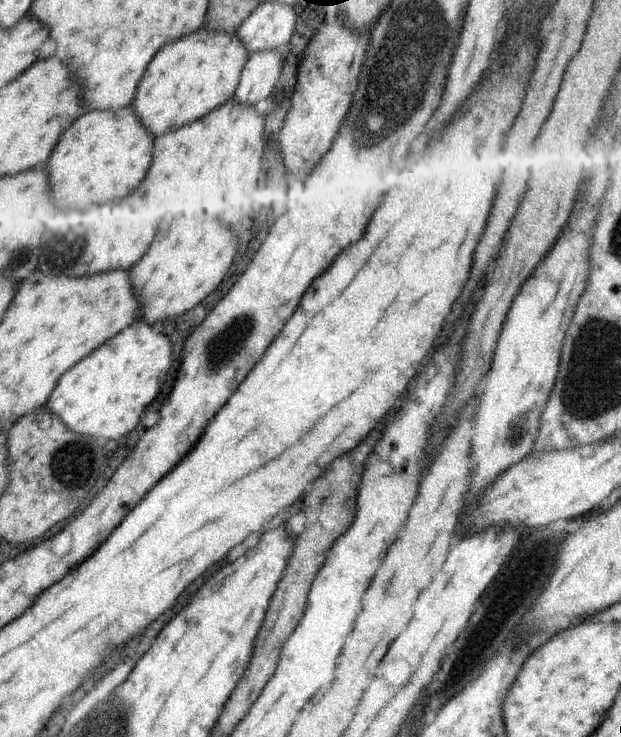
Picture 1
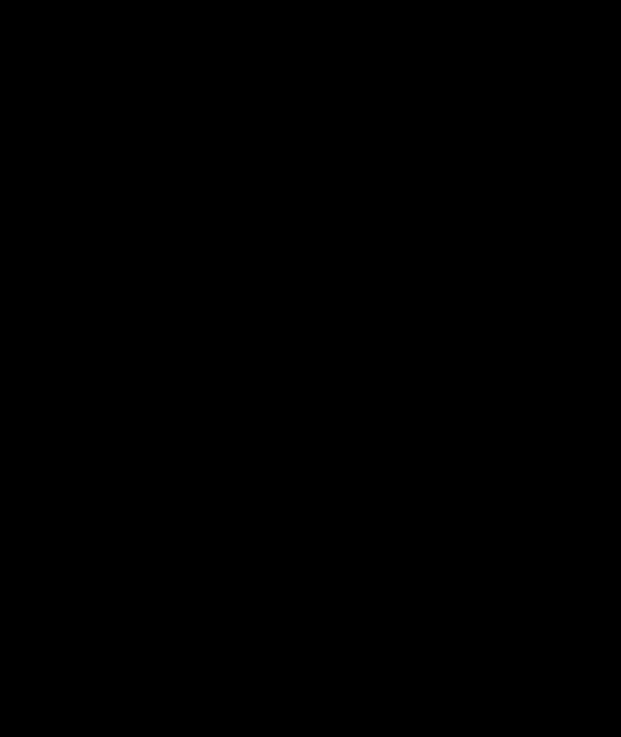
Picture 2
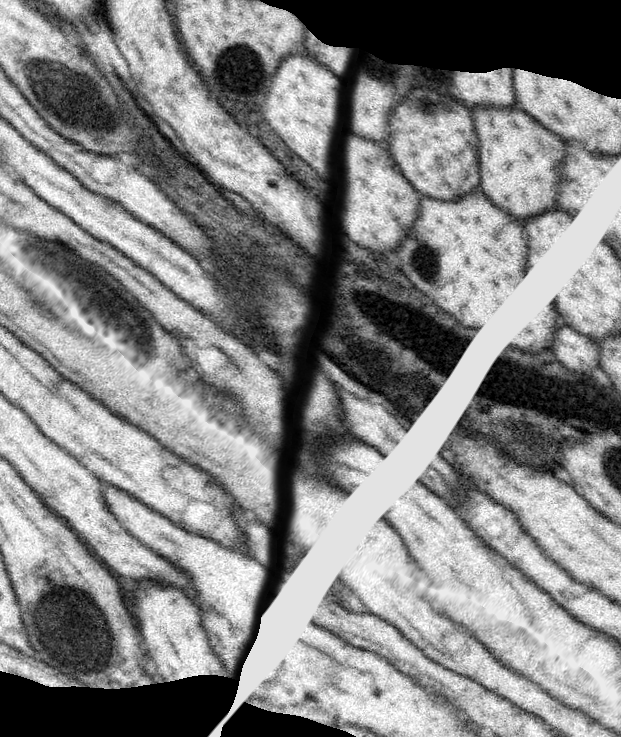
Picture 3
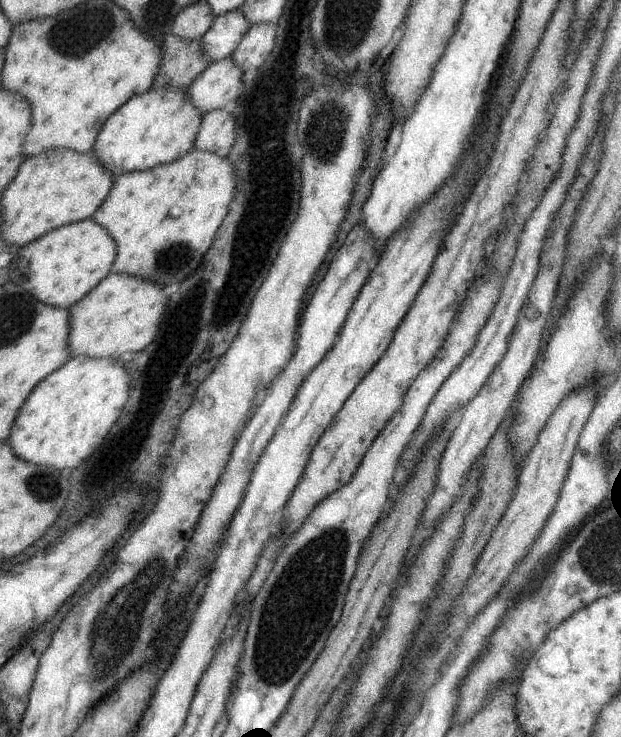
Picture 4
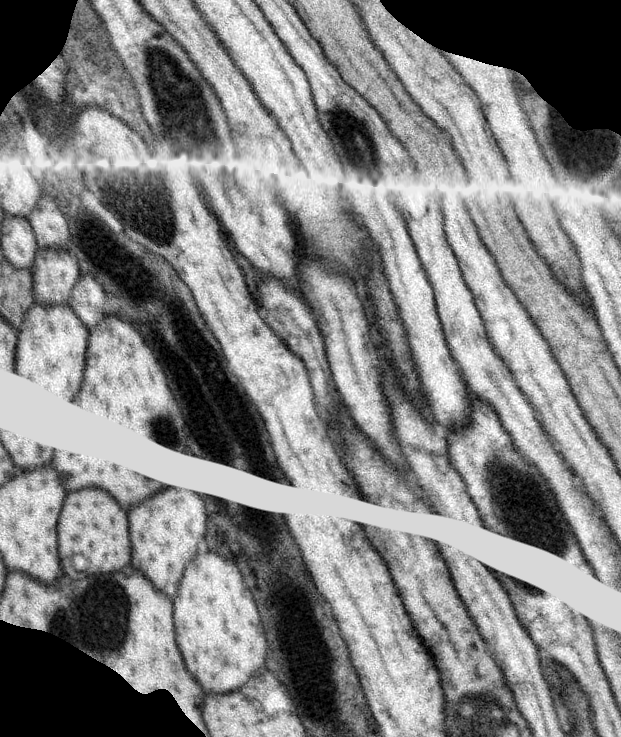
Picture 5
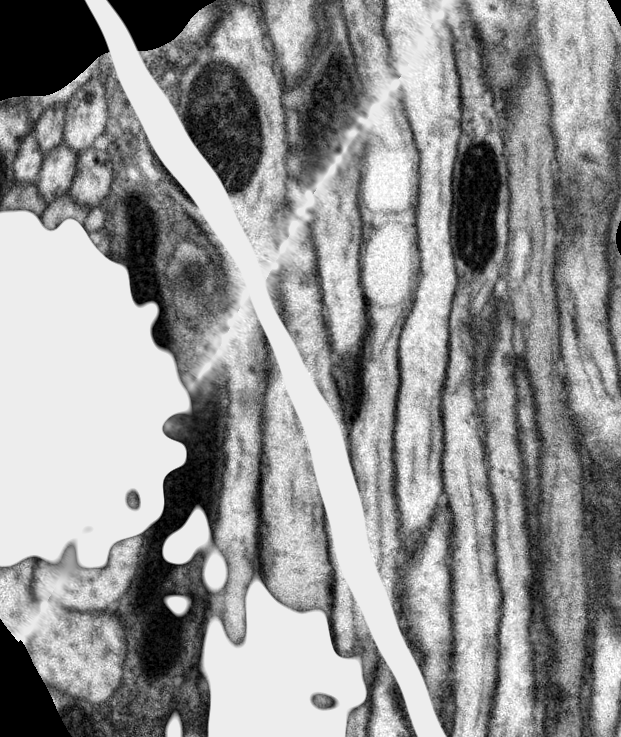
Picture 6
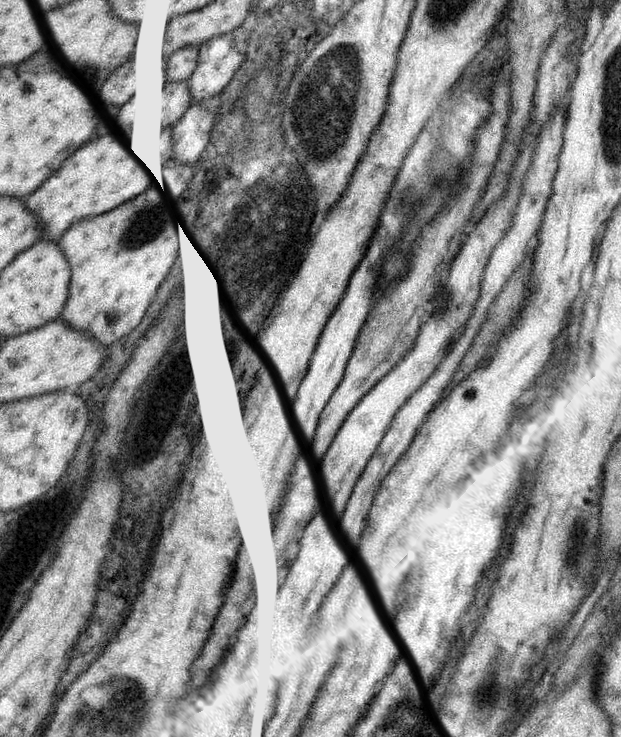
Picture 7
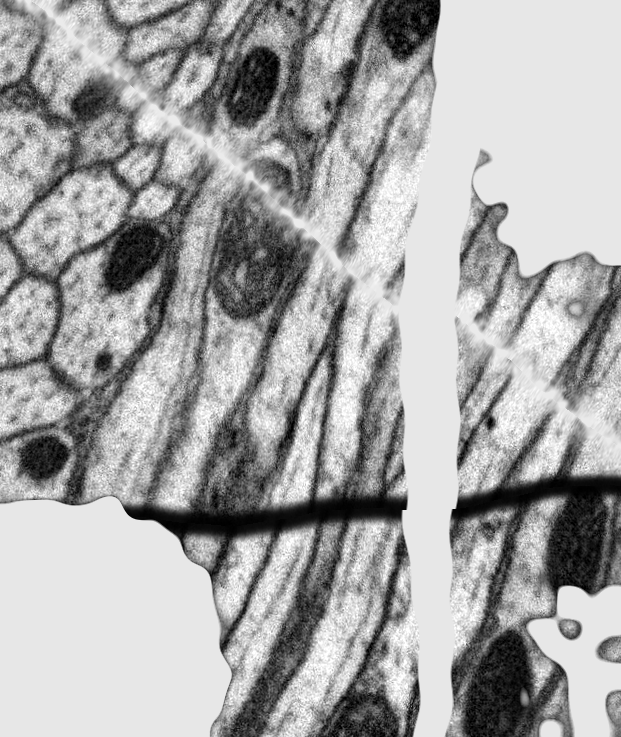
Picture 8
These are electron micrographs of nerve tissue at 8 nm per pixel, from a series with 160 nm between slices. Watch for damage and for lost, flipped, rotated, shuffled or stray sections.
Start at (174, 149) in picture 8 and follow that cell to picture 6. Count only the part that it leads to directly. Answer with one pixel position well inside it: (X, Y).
(93, 173)

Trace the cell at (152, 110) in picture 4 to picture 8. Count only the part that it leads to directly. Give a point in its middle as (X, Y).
(86, 207)

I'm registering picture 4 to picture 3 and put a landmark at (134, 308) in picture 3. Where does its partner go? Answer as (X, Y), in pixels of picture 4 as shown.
(299, 552)

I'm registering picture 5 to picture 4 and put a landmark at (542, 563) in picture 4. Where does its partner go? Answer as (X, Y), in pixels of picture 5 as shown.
(616, 276)

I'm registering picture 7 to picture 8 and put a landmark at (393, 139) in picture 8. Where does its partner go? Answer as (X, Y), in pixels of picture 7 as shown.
(421, 146)

